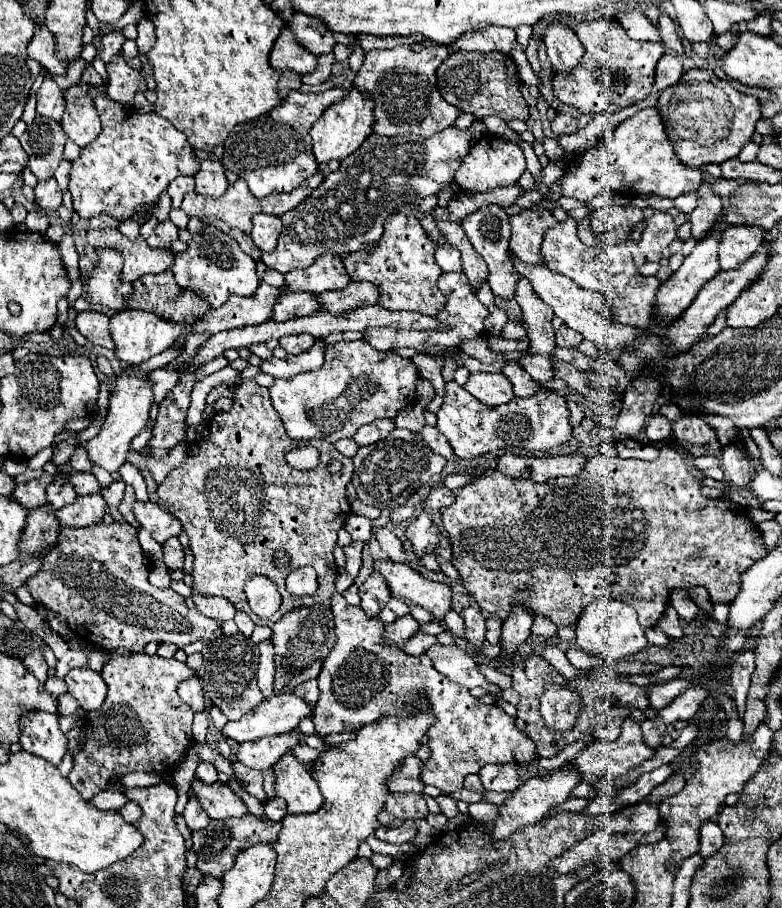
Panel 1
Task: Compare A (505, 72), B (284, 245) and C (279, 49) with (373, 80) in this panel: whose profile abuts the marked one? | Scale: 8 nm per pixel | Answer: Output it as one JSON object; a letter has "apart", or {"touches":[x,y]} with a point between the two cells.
{"A":{"touches":[438,90]},"B":{"touches":[412,133]},"C":"apart"}

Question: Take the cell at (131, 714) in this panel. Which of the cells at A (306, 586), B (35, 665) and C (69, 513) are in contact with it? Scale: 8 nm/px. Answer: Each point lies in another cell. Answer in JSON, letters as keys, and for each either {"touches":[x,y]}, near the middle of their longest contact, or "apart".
{"A":"apart","B":"apart","C":"apart"}

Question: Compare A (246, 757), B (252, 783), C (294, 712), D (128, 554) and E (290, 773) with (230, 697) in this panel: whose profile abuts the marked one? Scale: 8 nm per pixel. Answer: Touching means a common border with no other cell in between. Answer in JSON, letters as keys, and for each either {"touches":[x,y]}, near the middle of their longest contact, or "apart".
{"A":"apart","B":"apart","C":{"touches":[247,711]},"D":{"touches":[215,639]},"E":"apart"}

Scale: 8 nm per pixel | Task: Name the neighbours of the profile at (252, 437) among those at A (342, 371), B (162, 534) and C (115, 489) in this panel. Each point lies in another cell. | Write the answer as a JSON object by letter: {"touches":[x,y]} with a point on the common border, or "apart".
{"A":{"touches":[279,417]},"B":{"touches":[171,514]},"C":"apart"}

